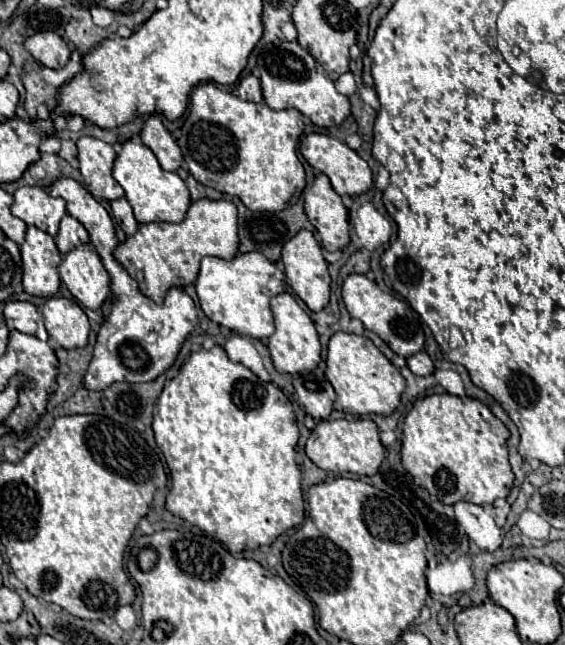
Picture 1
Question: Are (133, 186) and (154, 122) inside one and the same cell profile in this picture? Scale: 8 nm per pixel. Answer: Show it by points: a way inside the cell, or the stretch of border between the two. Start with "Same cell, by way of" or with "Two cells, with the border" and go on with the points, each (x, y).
Two cells, with the border (138, 136), (139, 140), (142, 140), (142, 143), (154, 153), (162, 169), (176, 172)

